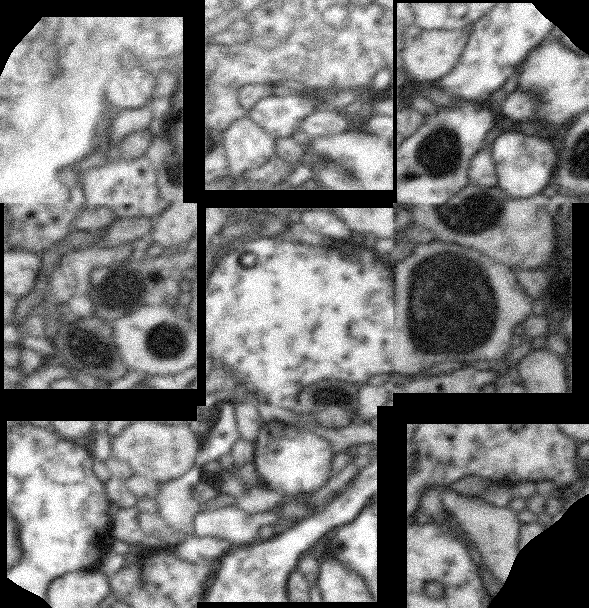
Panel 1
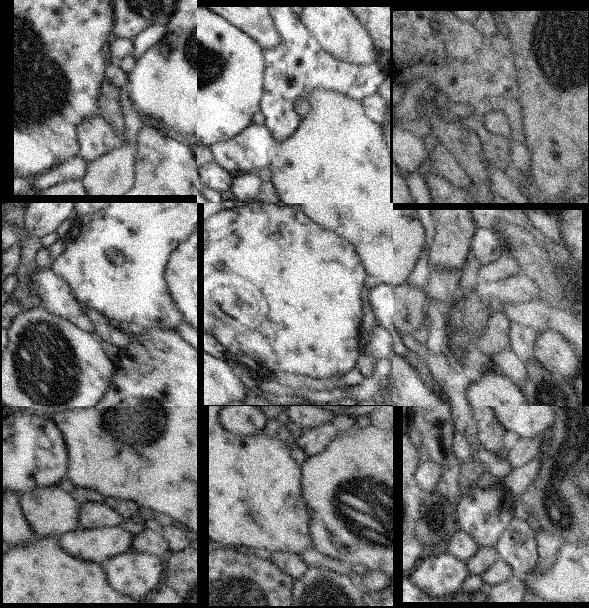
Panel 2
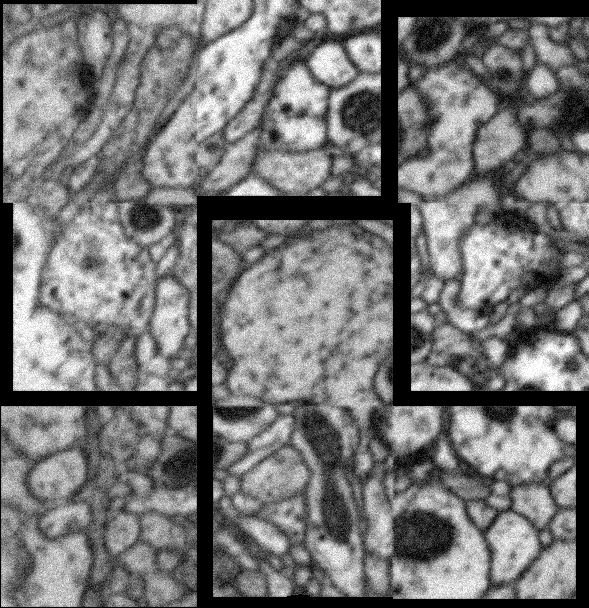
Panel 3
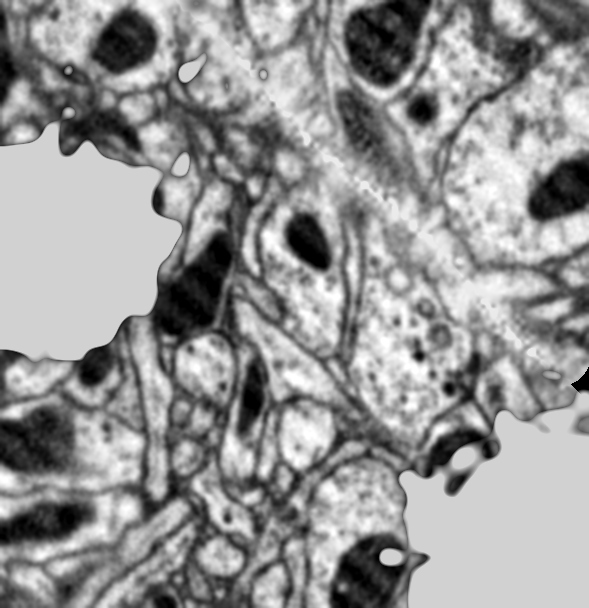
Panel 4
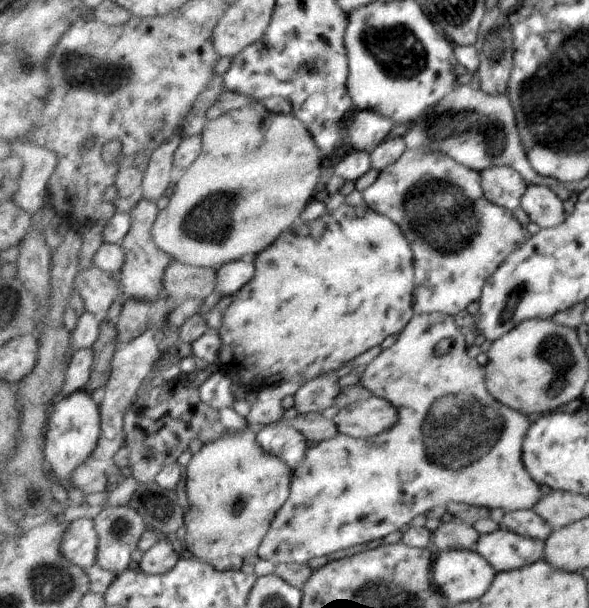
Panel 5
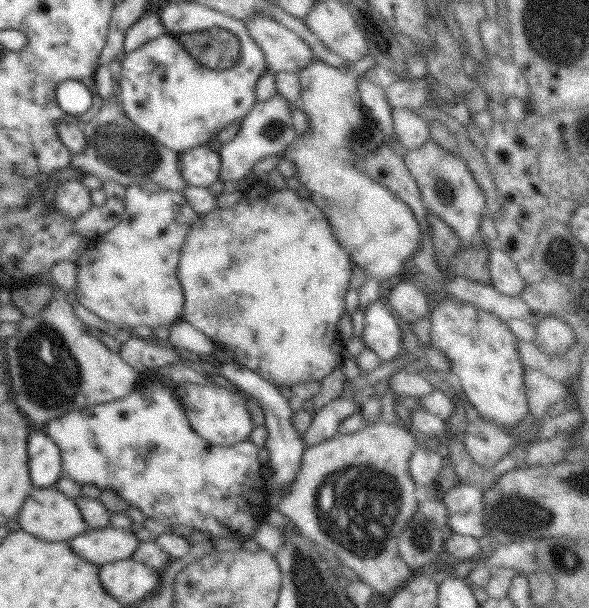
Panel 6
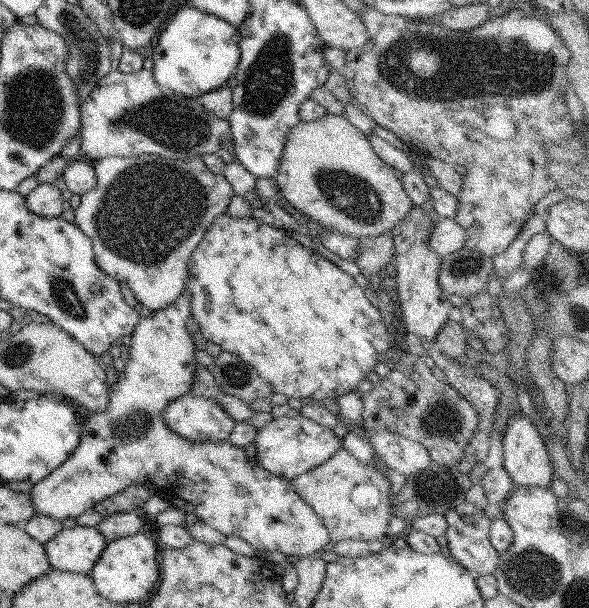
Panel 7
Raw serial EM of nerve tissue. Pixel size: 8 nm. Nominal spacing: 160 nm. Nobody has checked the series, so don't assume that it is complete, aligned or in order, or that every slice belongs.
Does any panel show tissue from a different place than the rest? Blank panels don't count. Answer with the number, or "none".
4

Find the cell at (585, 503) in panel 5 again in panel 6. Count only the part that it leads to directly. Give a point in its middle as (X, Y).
(47, 514)

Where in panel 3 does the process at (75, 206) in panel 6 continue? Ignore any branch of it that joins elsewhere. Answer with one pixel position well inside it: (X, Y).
(587, 208)

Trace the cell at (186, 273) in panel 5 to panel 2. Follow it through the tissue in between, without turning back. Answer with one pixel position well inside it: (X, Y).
(407, 305)

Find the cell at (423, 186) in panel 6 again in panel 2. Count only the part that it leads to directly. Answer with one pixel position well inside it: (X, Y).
(454, 226)

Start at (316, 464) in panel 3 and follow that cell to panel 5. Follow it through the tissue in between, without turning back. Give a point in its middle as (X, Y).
(286, 444)

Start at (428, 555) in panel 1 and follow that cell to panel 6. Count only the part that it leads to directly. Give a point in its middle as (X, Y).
(45, 462)

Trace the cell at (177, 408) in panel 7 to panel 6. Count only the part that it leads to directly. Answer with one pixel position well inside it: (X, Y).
(222, 418)

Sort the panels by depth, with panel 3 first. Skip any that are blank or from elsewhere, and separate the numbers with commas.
3, 1, 7, 5, 2, 6

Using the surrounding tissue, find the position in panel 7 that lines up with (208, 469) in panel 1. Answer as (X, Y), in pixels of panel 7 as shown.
(245, 482)

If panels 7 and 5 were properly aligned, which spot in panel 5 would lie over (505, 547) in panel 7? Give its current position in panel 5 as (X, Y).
(83, 547)

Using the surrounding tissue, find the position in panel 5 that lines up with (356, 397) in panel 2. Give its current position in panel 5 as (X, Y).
(239, 397)

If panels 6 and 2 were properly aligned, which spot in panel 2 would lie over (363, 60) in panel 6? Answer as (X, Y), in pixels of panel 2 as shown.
(360, 67)

